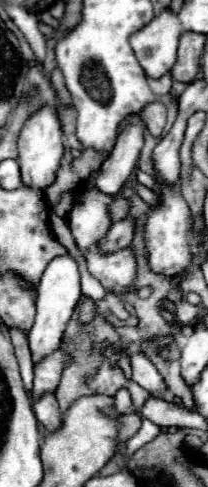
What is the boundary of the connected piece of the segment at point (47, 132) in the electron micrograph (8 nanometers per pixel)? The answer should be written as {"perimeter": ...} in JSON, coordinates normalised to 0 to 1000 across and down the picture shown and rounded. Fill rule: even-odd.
{"perimeter":[[[236,216],[188,220],[139,244],[111,253],[91,277],[91,343],[111,359],[111,376],[159,388],[216,388],[264,372],[264,355],[303,326],[303,257],[274,228]]]}

